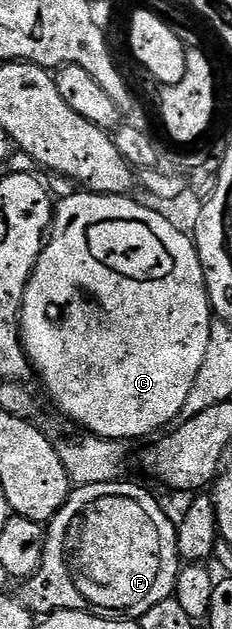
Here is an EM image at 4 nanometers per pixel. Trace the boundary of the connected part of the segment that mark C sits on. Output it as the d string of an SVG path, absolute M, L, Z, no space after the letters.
M77 192L73 196L68 198L58 199L57 205L59 207L55 210L55 219L51 222L51 235L48 233L46 235L45 241L43 243L43 251L41 256L37 260L37 264L33 268L31 273L31 279L29 284L25 288L25 296L23 297L23 307L19 313L19 333L23 335L23 347L27 353L28 360L31 361L34 373L39 374L39 378L43 381L43 386L47 389L47 394L49 397L55 401L55 406L64 414L67 418L72 418L79 426L84 426L87 429L86 433L88 435L97 438L112 438L118 442L124 440L132 440L131 438L147 438L150 434L158 435L159 429L162 426L170 427L172 423L182 415L183 409L185 408L185 400L189 400L189 392L193 388L193 380L197 380L197 372L201 372L201 364L205 360L205 348L209 348L209 332L211 331L211 324L213 321L213 311L211 309L211 300L207 292L207 281L203 275L203 265L199 259L199 253L195 247L192 235L187 234L179 226L174 226L169 219L163 214L158 214L155 210L150 210L147 206L142 206L139 202L134 202L134 197L128 196L126 194L92 194L90 192Z

